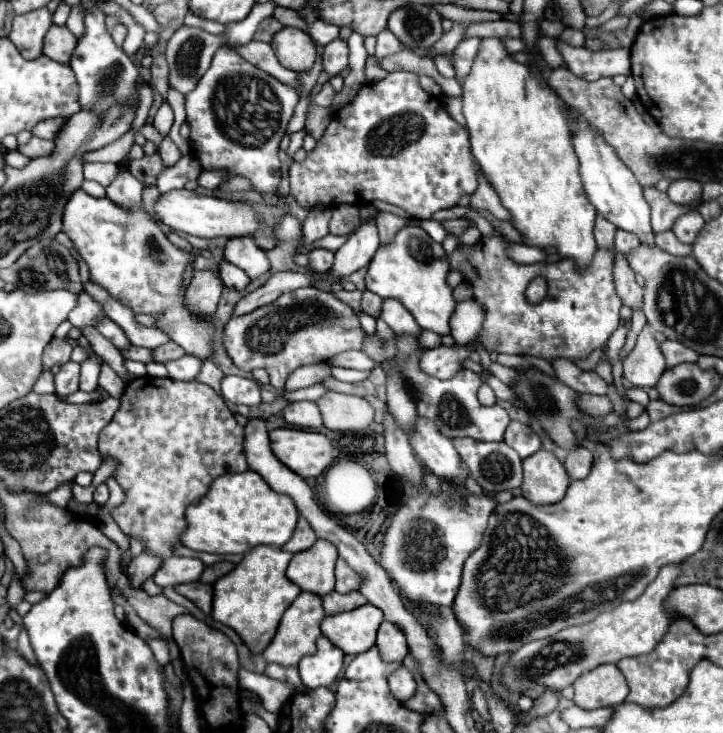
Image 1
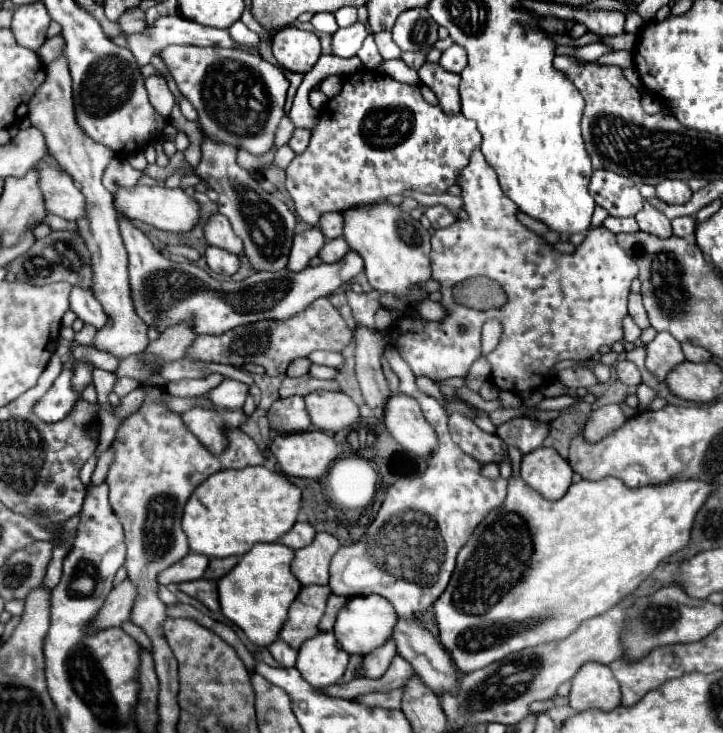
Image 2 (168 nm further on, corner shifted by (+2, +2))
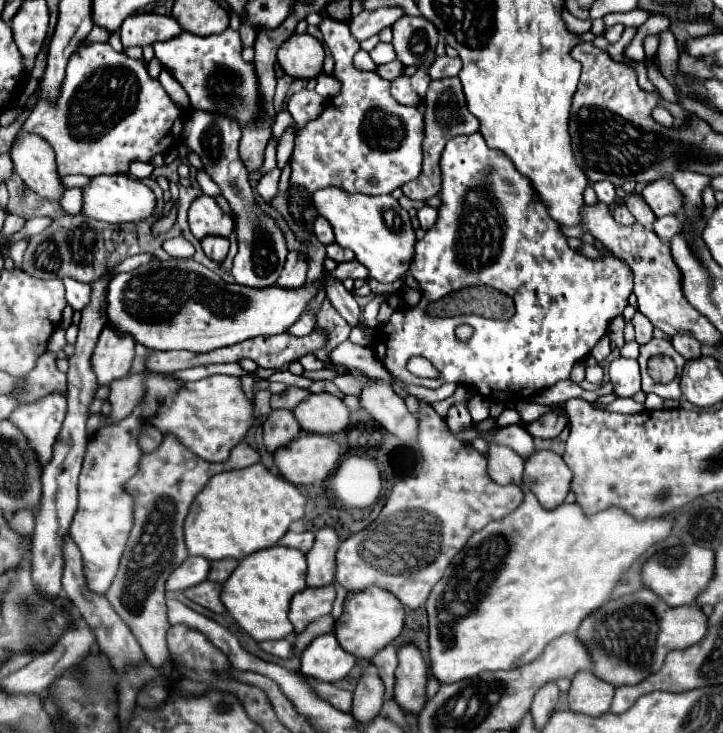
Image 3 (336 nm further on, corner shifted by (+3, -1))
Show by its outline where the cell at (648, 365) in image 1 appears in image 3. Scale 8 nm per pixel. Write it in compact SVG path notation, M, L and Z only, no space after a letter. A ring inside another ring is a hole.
M627 357L615 359L609 367L609 377L617 397L633 397L637 391L641 391L637 359L627 359Z

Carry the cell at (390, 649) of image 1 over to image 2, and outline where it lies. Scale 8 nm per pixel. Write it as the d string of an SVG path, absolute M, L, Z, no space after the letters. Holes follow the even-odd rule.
M392 638L386 640L380 648L372 650L370 654L364 656L364 664L362 664L364 666L364 676L366 678L378 678L378 676L382 676L386 672L386 668L390 666L390 662L394 660L396 654L398 652L396 652L394 640Z

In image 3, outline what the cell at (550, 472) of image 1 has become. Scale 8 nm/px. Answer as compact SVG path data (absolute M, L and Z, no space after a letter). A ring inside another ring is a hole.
M535 451L525 461L523 481L545 509L555 509L569 493L571 471L561 455L553 451Z

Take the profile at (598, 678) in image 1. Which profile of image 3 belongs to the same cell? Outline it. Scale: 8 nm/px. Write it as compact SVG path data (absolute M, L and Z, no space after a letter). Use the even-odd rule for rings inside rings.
M579 671L571 681L569 707L571 711L597 717L609 711L613 693L613 685L597 679L591 671Z

